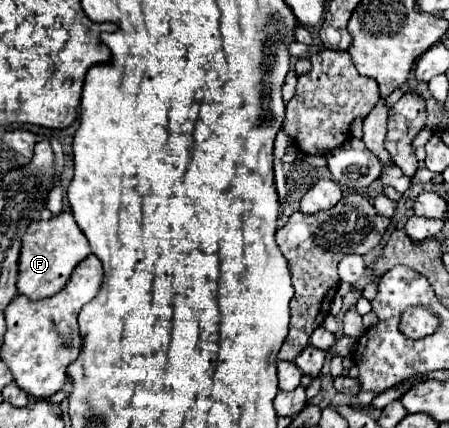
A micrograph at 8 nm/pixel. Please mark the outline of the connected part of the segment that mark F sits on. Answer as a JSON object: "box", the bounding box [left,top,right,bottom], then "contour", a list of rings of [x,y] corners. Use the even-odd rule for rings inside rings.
{"box":[17,211,89,299],"contour":[[[63,211],[49,221],[33,221],[21,239],[17,293],[31,299],[45,299],[49,295],[55,295],[63,289],[65,281],[69,281],[77,263],[83,261],[89,253],[89,243],[85,241],[79,225],[73,221],[71,211]]]}

